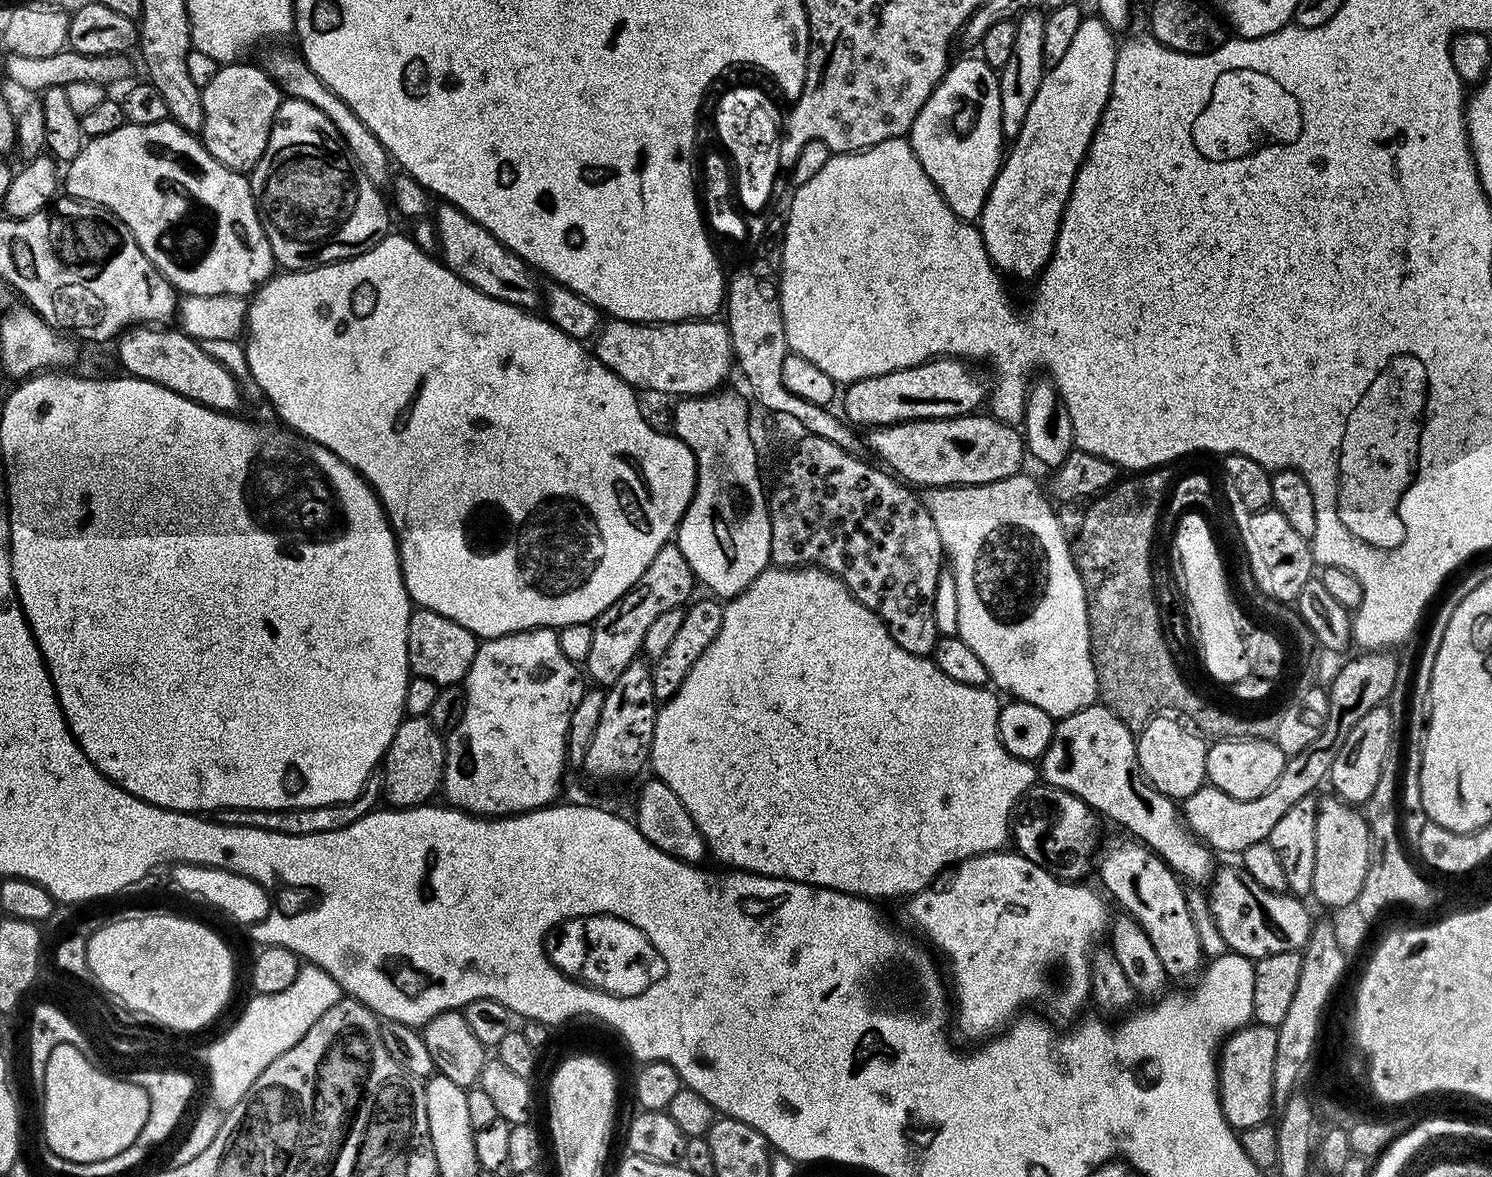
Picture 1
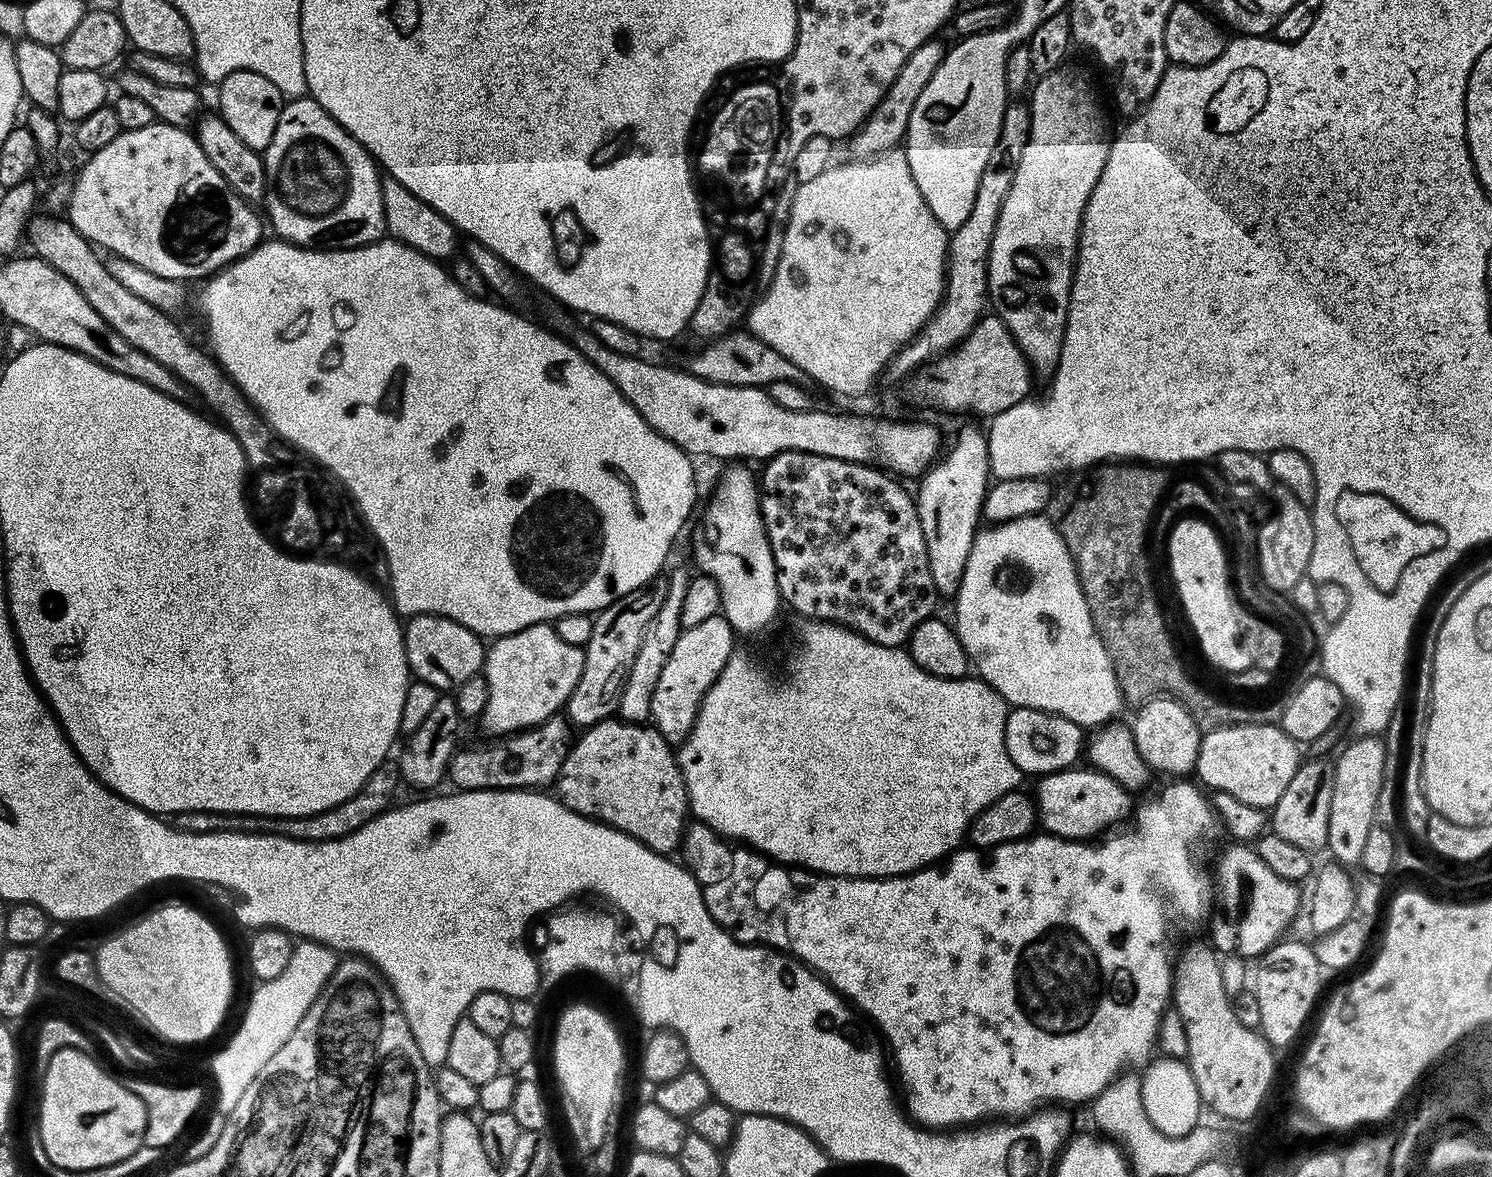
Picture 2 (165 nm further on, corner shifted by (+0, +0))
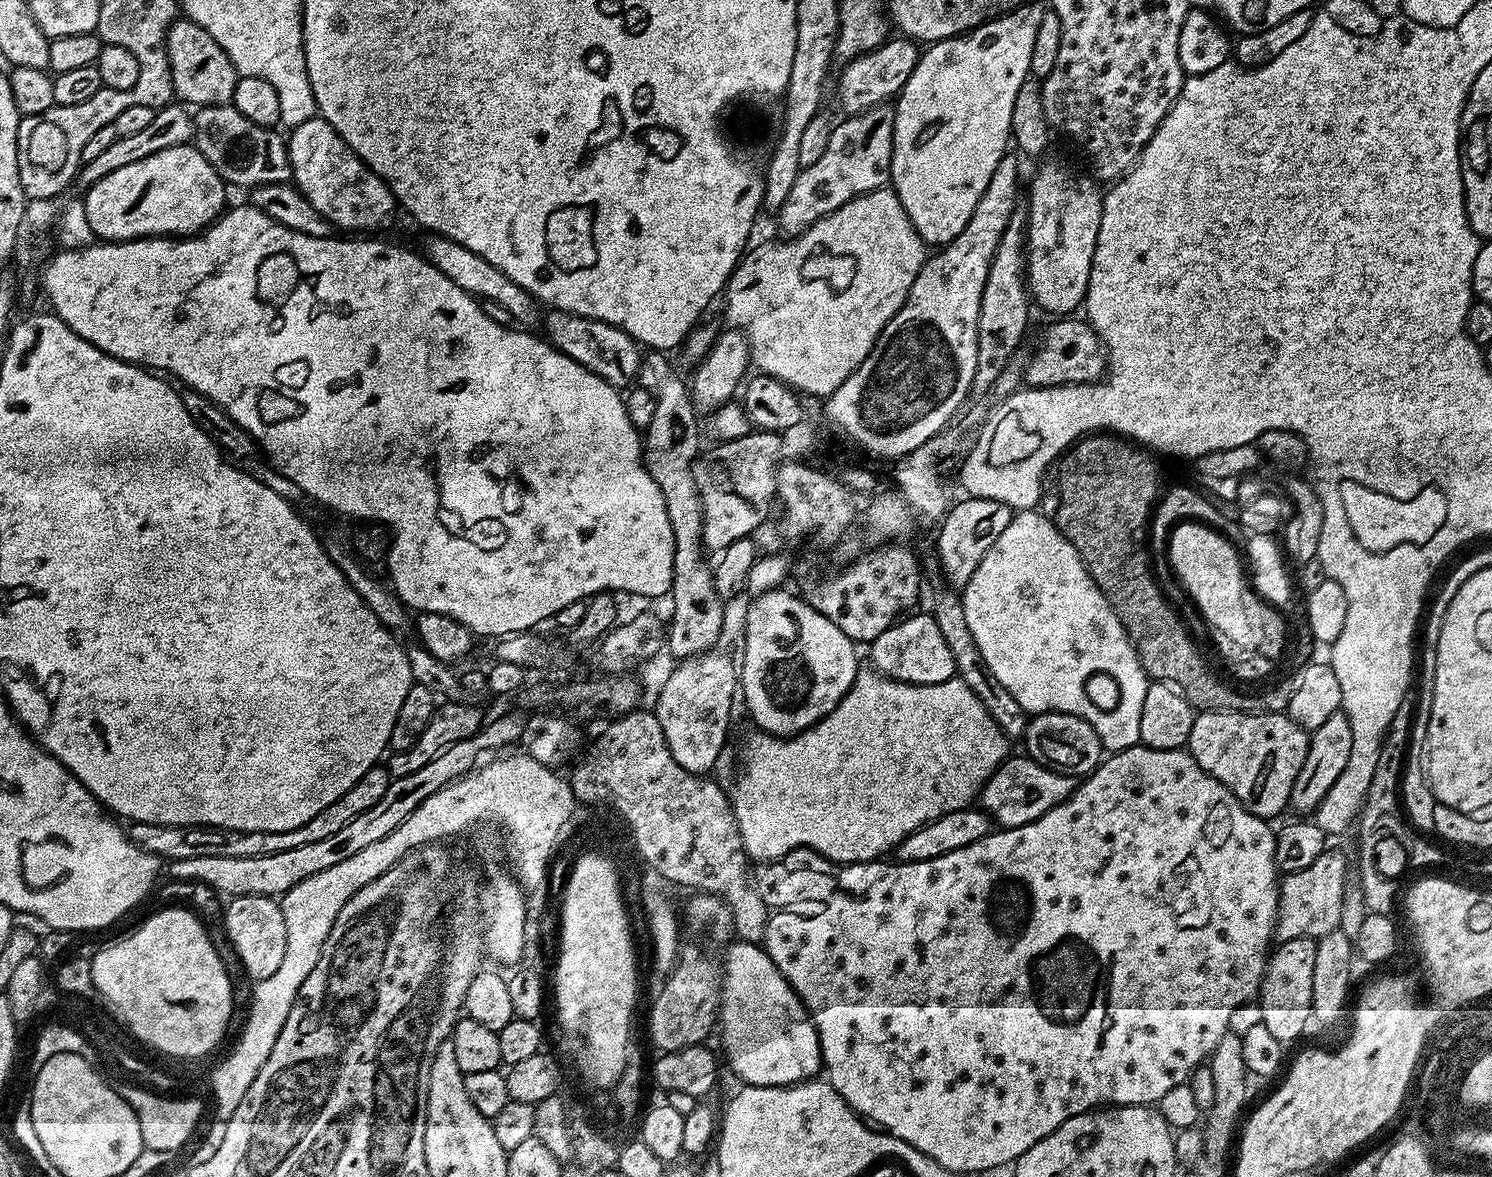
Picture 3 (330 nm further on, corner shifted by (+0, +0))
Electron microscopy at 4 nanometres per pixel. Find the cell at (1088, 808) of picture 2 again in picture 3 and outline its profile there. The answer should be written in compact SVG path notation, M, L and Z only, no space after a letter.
M1027 755L1015 756L1005 760L996 769L996 773L984 784L978 797L979 807L987 812L1000 828L1017 828L1042 818L1042 814L1068 799L1068 795L1077 785L1073 777L1056 773Z

